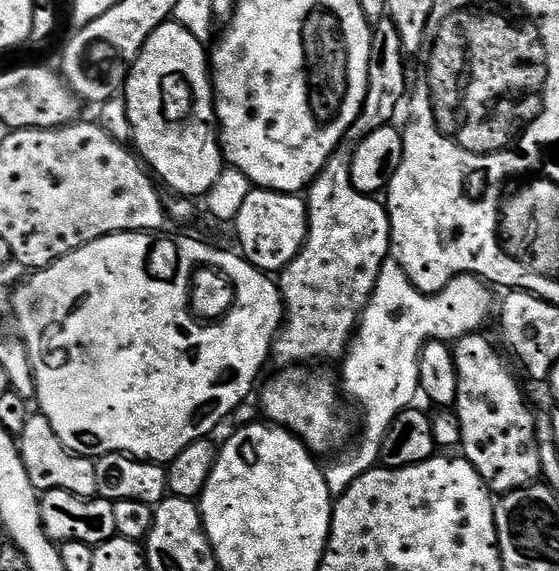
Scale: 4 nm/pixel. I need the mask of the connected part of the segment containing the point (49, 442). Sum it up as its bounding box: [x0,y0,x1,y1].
[16,413,98,499]

